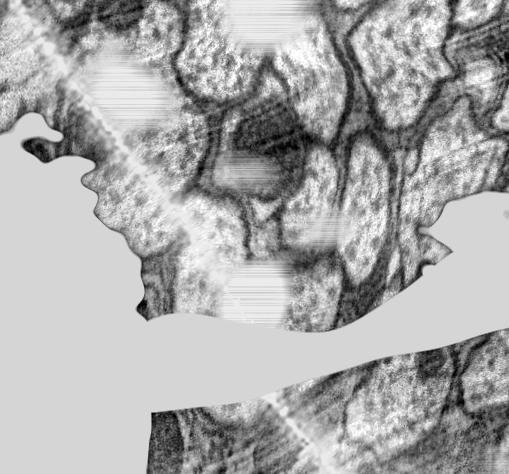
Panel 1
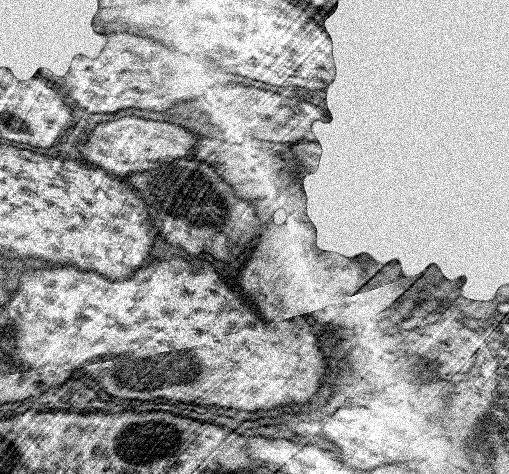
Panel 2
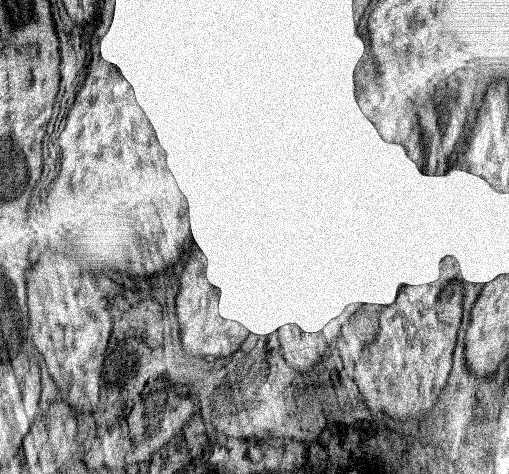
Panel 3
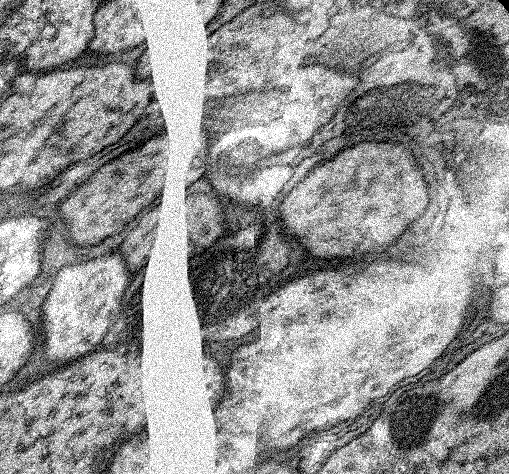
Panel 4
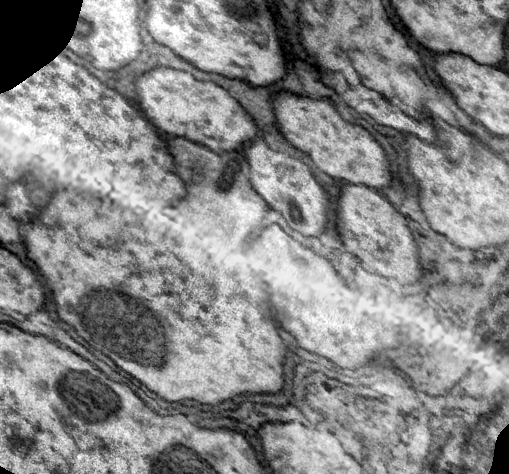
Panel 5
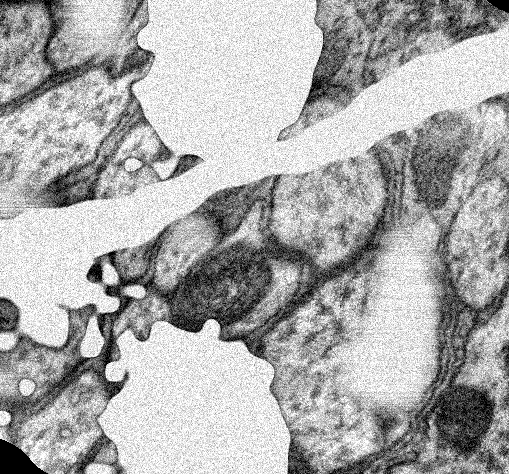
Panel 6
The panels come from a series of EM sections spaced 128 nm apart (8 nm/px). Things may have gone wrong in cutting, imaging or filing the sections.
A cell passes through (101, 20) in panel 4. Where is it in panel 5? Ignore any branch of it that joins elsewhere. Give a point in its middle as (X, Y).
(489, 94)

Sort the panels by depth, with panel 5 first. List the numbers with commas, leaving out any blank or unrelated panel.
5, 2, 1, 6, 4, 3

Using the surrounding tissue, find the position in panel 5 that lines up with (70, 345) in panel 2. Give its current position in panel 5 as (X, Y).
(84, 278)

